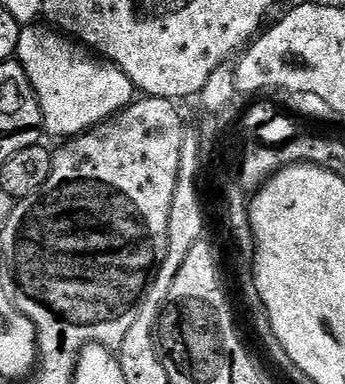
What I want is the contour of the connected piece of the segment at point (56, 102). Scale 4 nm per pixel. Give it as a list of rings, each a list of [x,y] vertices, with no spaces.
[[[32,23],[23,28],[21,39],[17,43],[17,60],[31,80],[31,86],[35,88],[43,112],[43,128],[50,136],[52,133],[55,137],[63,137],[59,139],[70,139],[86,134],[87,130],[94,129],[131,104],[137,90],[117,66],[106,59],[100,59],[94,52],[88,51],[62,32],[51,27],[42,29],[41,26],[42,24]]]

